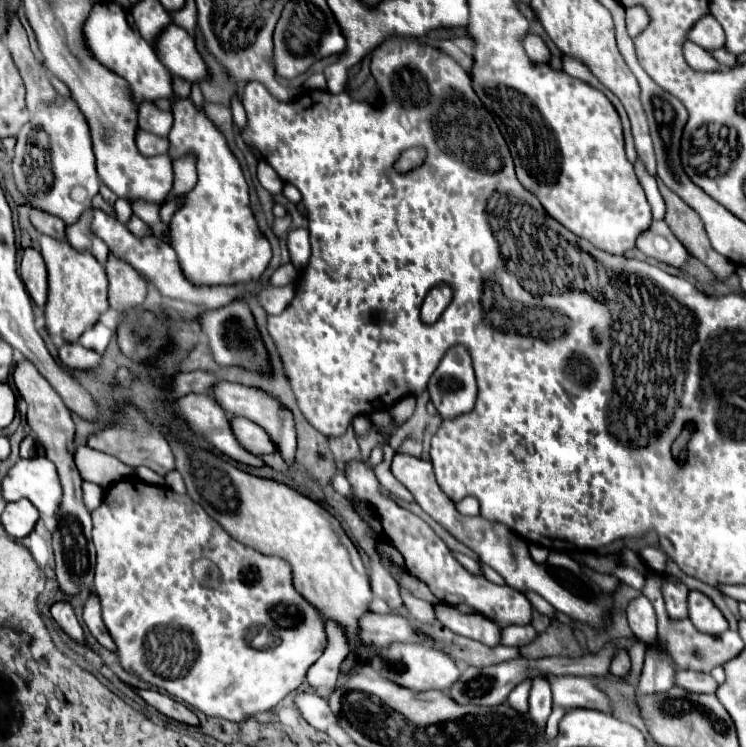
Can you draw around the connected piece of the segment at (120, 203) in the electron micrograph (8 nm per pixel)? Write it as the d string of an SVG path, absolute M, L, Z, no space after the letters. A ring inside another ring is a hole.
M118 199L116 203L114 203L114 211L116 211L116 219L118 221L122 221L124 225L130 221L130 217L132 217L132 207L130 207L130 203L126 201L126 199Z

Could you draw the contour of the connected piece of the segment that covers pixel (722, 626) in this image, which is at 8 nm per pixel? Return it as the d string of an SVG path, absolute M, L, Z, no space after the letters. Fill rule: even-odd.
M692 591L690 593L690 619L696 625L696 629L704 631L704 633L724 633L728 629L728 621L724 619L722 611L700 591Z

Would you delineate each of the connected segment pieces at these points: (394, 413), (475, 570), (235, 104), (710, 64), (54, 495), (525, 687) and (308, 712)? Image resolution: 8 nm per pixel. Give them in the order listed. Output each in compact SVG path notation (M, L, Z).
M406 395L404 399L400 399L400 401L388 411L396 427L400 427L400 425L414 413L414 405L416 405L416 401L412 401L412 395Z
M453 552L453 555L468 571L476 575L482 575L482 570L480 569L478 561L458 552Z
M236 95L230 97L230 111L232 111L234 123L238 127L244 127L246 125L246 113L244 113L244 107L242 107L242 103L240 103L240 99Z
M691 41L683 45L682 49L686 62L695 71L718 71L720 69L718 61L706 49L694 45Z
M46 457L20 459L2 481L6 503L26 497L42 515L54 517L62 499L62 487L54 463Z
M524 681L520 683L514 693L510 693L508 697L508 703L512 709L516 709L518 713L528 713L528 691L530 691L530 683Z
M298 693L294 697L294 705L300 711L300 715L304 717L304 721L310 723L318 731L326 731L328 725L338 721L334 717L334 713L330 713L328 703L320 697L316 697L314 693Z

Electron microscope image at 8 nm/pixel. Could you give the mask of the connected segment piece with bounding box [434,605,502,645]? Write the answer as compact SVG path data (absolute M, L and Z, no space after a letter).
M434 605L434 613L444 627L460 633L462 637L480 641L484 645L500 645L502 629L478 613L460 613L450 605Z

